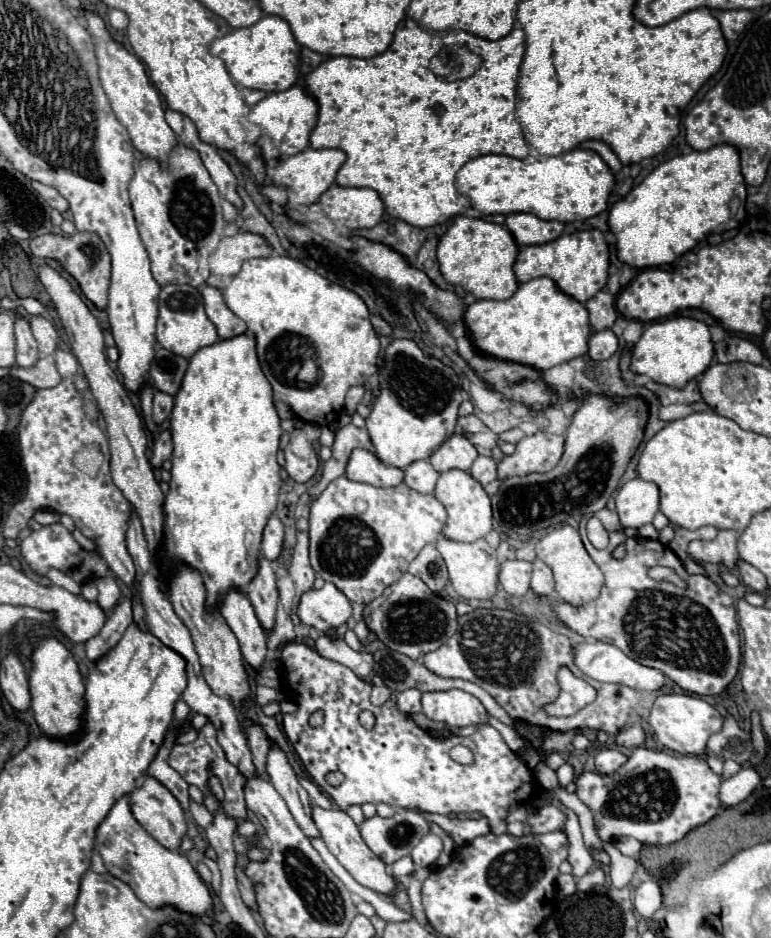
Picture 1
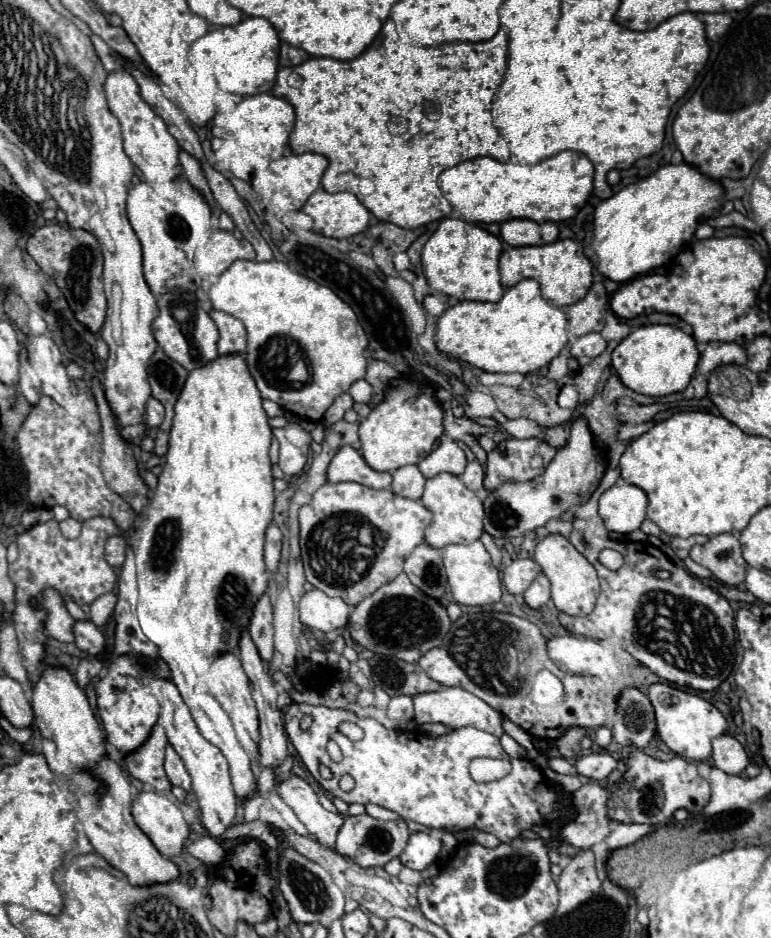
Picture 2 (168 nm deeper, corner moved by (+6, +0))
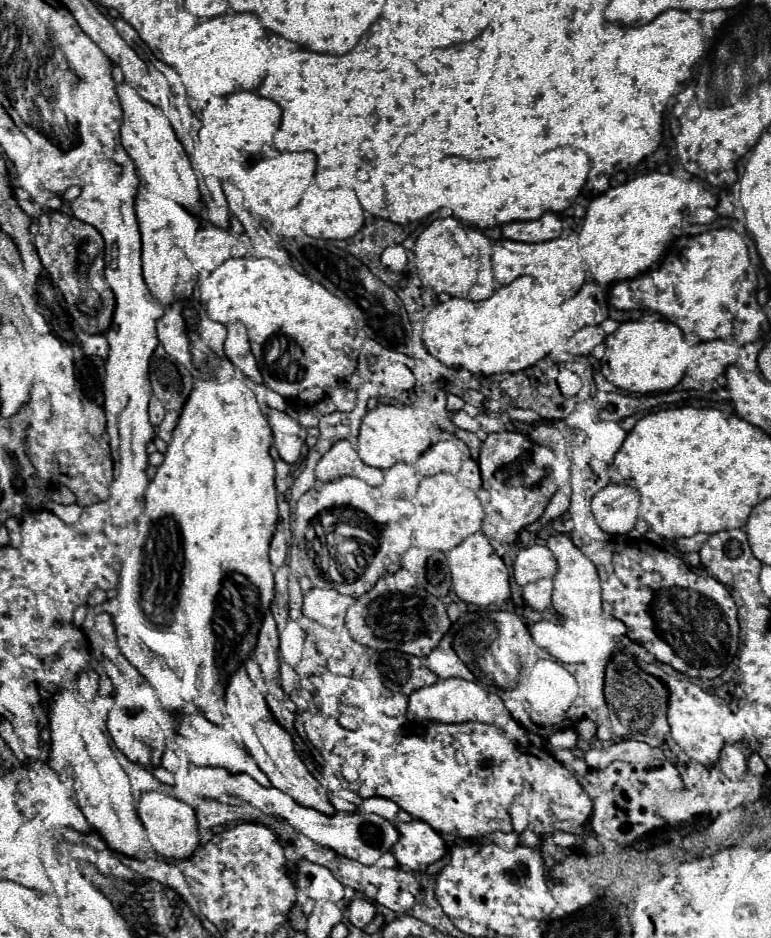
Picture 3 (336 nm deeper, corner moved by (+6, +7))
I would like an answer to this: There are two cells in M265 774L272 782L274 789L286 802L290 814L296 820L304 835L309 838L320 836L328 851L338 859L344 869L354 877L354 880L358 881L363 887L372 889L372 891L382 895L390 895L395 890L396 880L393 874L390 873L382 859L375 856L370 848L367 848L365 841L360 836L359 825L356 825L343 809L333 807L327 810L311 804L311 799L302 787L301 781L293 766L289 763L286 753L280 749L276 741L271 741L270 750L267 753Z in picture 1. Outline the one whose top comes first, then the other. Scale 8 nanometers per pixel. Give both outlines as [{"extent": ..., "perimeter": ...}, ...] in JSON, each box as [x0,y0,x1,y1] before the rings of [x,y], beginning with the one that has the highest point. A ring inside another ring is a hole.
[{"extent":[265,741,320,838],"perimeter":[[[271,741],[270,750],[267,753],[265,774],[272,782],[274,789],[286,802],[290,814],[304,835],[309,838],[320,836],[311,817],[311,799],[302,787],[286,753],[280,749],[276,741]]]},{"extent":[311,804,396,895],"perimeter":[[[311,804],[311,817],[328,851],[338,859],[344,869],[354,877],[354,880],[363,887],[382,895],[390,895],[395,890],[396,880],[393,874],[390,873],[382,859],[367,848],[365,841],[360,836],[359,825],[354,823],[345,810],[337,807],[330,808],[330,810],[321,809],[318,805]]]}]

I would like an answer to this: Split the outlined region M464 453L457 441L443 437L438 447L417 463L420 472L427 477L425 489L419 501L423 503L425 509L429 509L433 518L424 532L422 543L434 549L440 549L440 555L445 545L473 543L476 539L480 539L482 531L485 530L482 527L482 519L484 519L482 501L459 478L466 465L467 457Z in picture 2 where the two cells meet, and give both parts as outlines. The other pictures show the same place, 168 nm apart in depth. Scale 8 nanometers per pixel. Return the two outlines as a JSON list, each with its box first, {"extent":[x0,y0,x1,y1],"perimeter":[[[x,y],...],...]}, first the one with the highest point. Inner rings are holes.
[{"extent":[417,437,467,478],"perimeter":[[[443,437],[438,447],[417,464],[420,472],[427,478],[432,478],[442,472],[460,476],[466,465],[467,457],[464,453],[457,441]]]},{"extent":[419,472,485,555],"perimeter":[[[442,472],[432,478],[427,478],[422,498],[419,501],[423,503],[425,509],[429,509],[433,518],[432,523],[424,532],[422,543],[434,549],[440,549],[440,555],[445,545],[473,543],[476,539],[480,539],[482,531],[485,530],[482,527],[482,519],[484,519],[482,501],[476,497],[476,493],[472,493],[460,481],[457,475]]]}]

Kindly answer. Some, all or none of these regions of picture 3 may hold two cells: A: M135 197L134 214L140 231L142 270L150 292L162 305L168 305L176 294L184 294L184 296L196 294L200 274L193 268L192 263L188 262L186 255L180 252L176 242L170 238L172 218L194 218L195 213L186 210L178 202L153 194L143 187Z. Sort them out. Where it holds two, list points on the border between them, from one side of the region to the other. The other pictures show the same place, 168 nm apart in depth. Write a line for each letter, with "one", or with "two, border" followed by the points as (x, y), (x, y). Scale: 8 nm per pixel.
A: one

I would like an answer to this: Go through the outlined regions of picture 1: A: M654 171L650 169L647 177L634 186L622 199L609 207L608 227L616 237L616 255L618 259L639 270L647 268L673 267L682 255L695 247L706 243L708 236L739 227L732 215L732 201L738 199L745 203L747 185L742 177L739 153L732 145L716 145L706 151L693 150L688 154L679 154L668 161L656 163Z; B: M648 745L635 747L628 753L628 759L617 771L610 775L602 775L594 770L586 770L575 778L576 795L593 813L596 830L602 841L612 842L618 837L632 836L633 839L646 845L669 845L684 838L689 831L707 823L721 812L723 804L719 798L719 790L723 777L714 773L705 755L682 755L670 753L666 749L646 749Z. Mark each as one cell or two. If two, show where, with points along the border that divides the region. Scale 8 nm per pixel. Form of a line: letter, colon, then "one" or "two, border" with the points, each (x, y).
A: one
B: one

